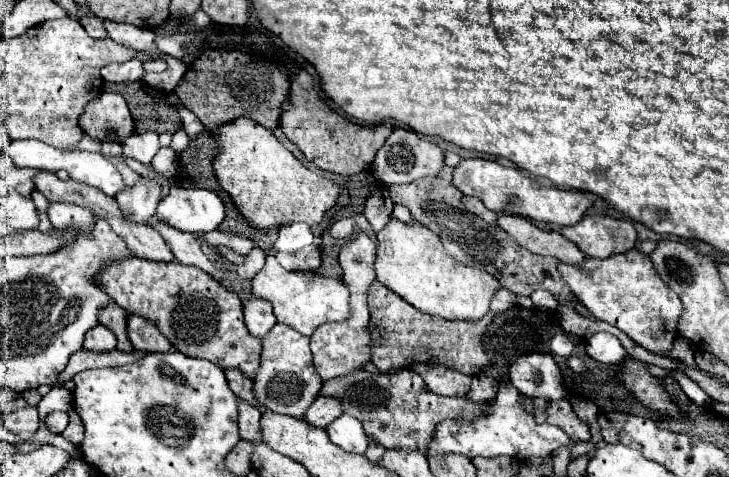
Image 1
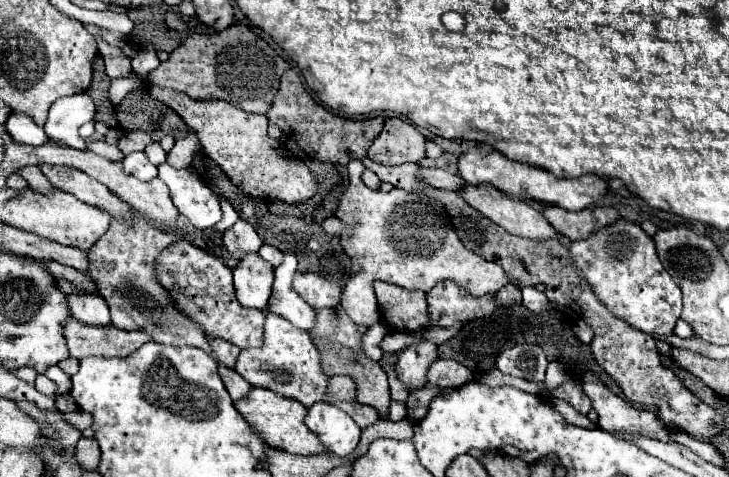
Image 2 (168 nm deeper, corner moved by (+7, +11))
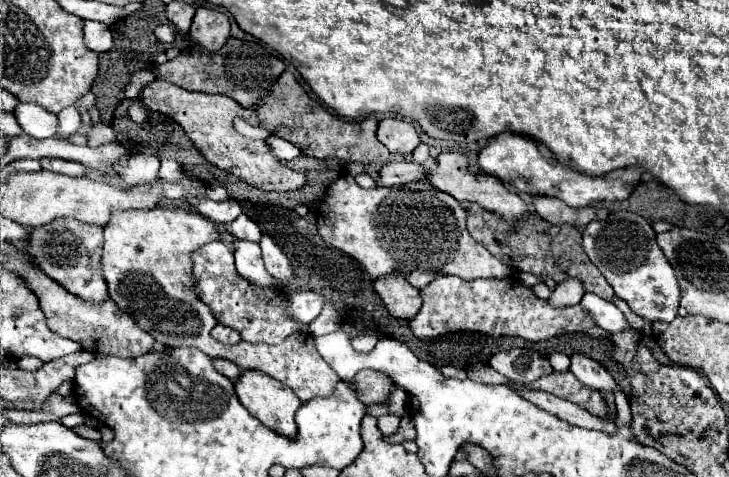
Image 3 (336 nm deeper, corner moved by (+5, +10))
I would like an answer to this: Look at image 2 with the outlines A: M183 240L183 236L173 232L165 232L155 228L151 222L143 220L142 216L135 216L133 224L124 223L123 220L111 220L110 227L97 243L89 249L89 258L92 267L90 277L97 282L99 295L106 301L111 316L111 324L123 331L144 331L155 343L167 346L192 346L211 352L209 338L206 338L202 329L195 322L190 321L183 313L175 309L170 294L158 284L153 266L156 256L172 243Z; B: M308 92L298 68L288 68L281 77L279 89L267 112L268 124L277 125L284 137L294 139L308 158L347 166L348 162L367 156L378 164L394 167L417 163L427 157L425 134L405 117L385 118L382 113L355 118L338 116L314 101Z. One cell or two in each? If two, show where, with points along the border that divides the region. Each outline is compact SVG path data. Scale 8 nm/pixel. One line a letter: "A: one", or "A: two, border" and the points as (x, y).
A: one
B: two, border (385, 118), (383, 127), (367, 148), (367, 155)

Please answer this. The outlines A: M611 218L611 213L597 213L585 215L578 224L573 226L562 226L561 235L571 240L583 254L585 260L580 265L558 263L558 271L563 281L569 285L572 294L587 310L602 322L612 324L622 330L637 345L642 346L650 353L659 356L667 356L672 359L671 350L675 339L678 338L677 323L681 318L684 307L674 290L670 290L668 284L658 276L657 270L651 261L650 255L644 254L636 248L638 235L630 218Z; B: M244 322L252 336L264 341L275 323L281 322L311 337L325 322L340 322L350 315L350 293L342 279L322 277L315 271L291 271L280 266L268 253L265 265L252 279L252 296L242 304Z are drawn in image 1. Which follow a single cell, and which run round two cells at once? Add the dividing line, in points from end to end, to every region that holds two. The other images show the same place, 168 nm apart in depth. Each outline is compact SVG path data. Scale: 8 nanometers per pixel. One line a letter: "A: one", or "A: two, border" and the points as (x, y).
A: two, border (635, 247), (633, 246), (626, 251), (613, 253), (603, 258), (586, 257)
B: two, border (252, 296), (257, 295), (266, 299), (272, 306), (273, 314), (277, 321)

